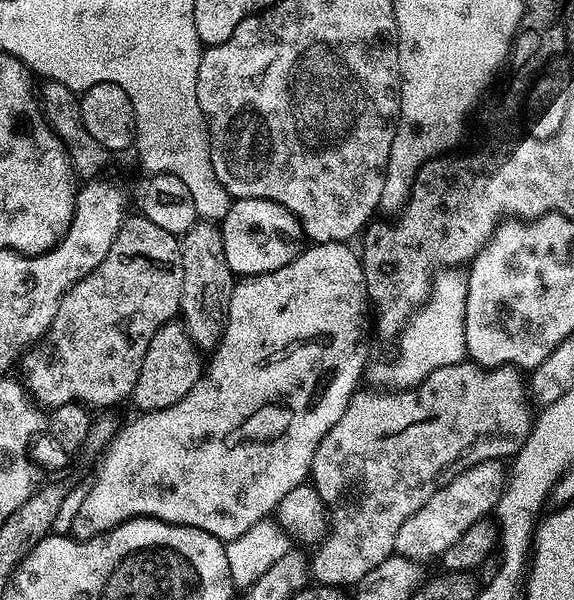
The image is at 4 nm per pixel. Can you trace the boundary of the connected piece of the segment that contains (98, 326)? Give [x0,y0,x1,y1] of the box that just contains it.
[18,217,182,409]

